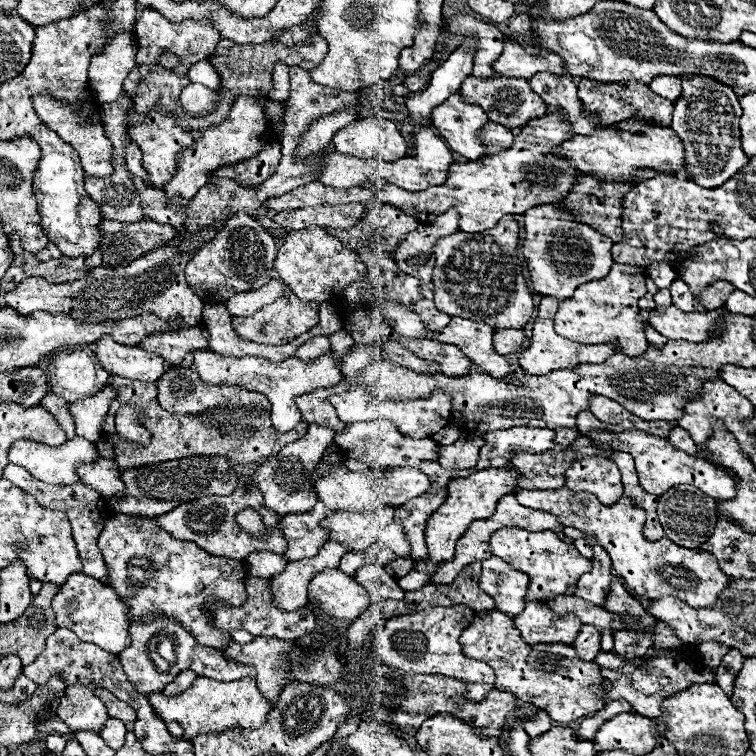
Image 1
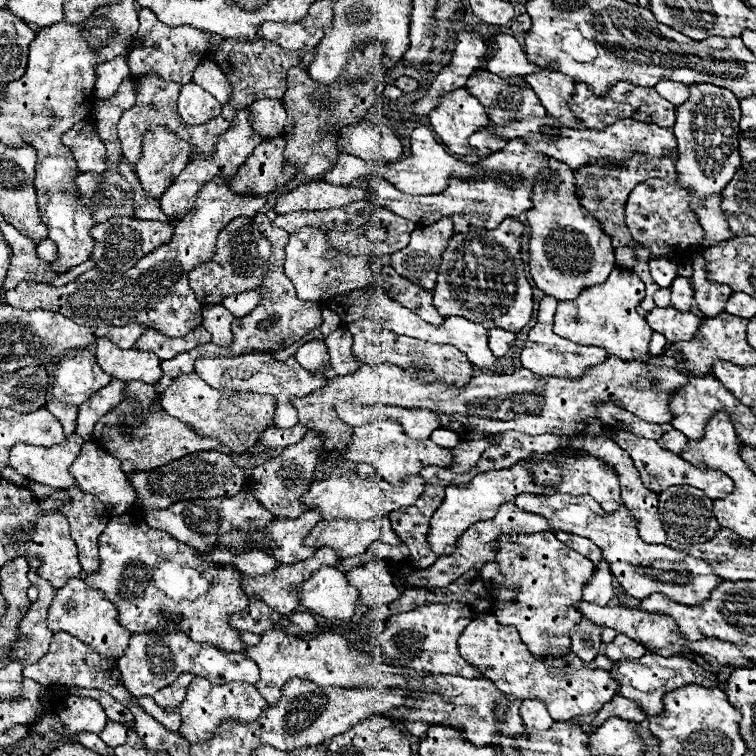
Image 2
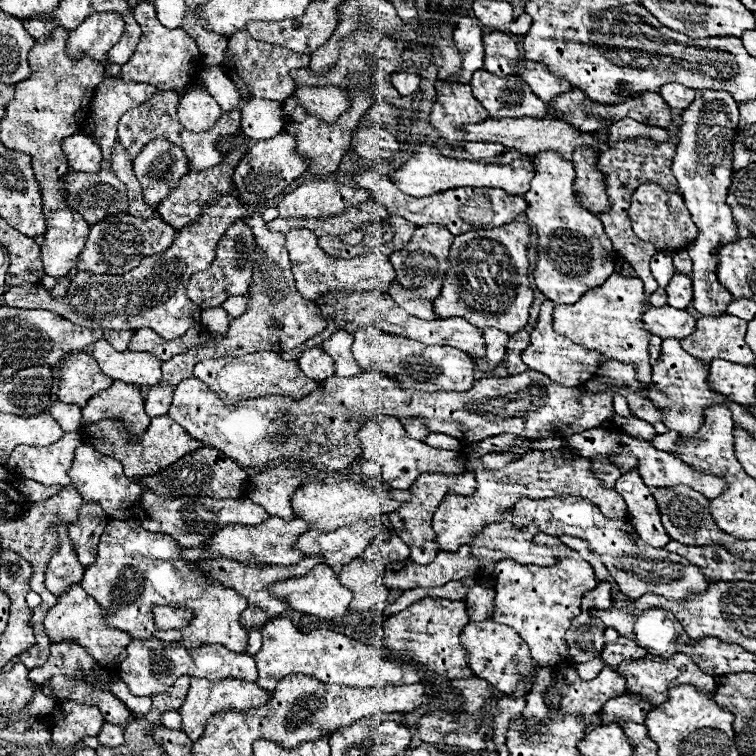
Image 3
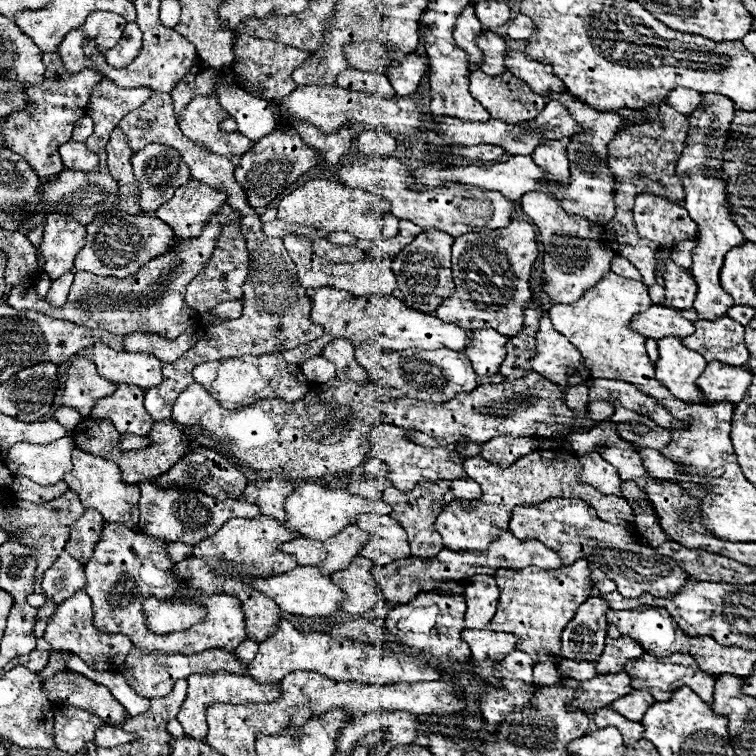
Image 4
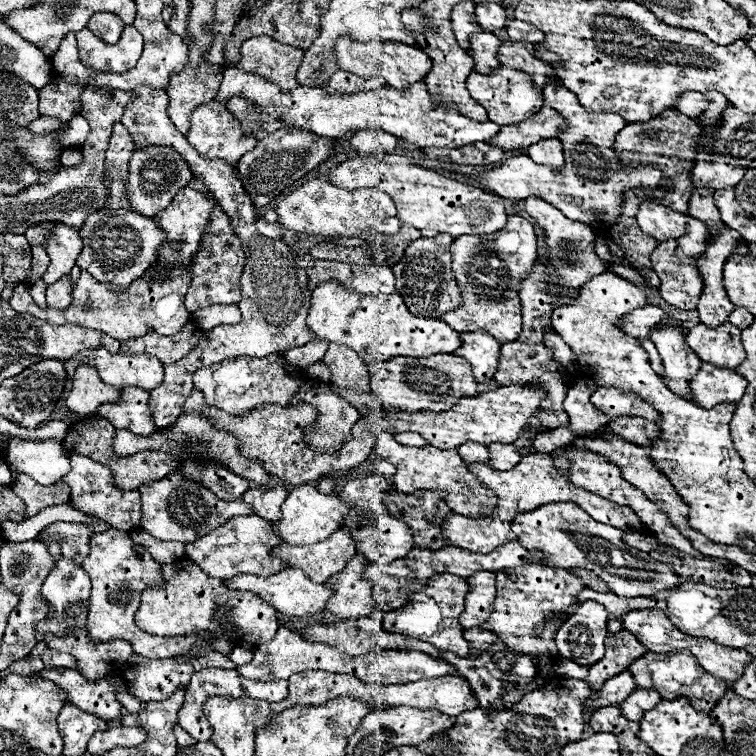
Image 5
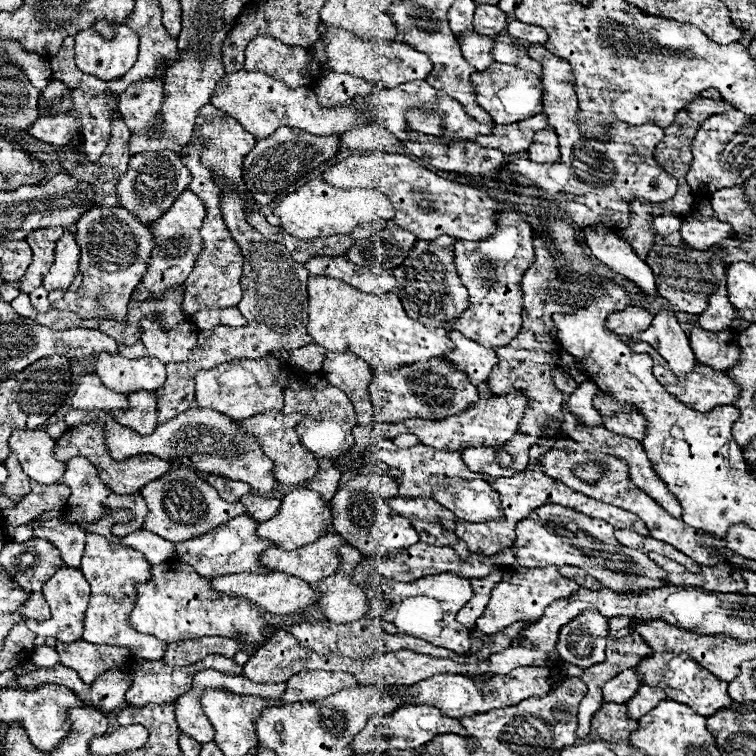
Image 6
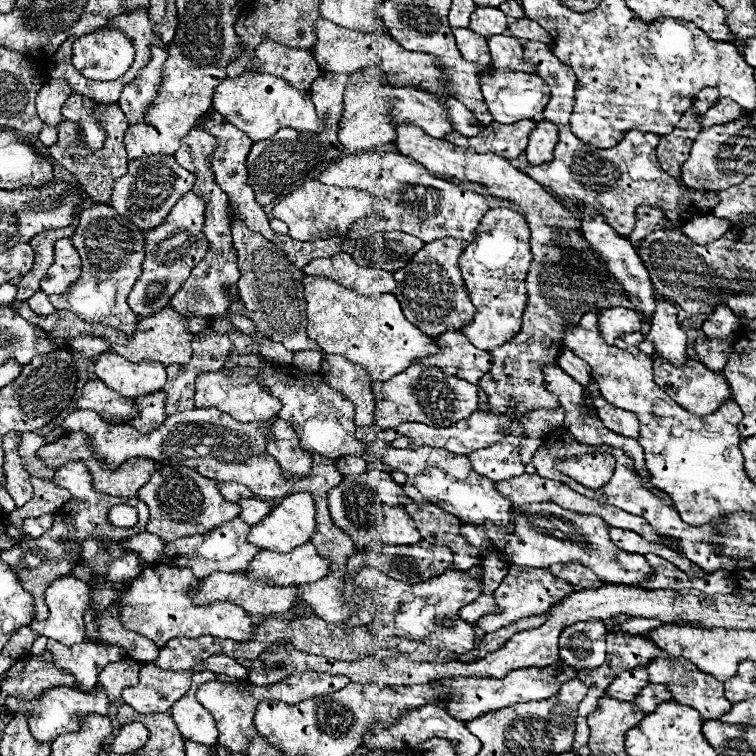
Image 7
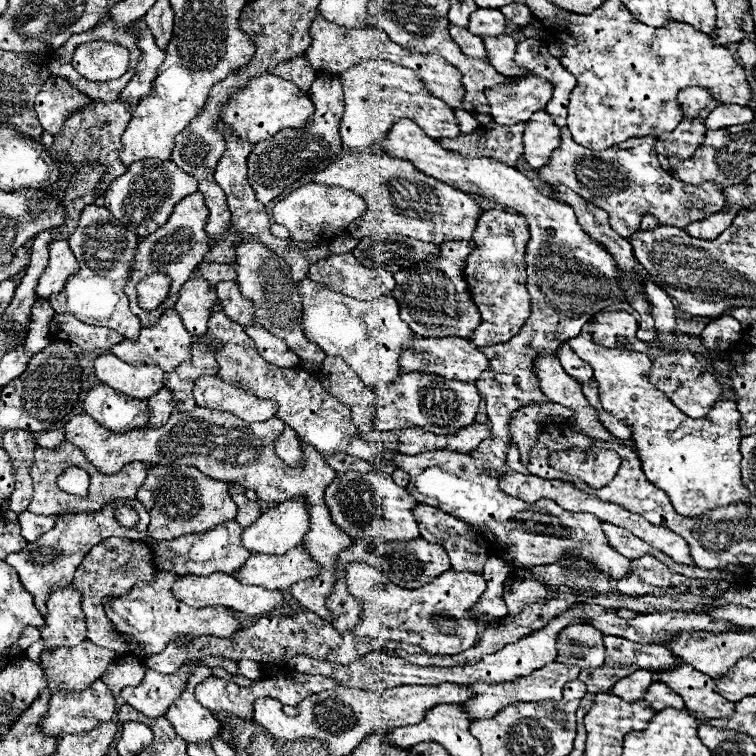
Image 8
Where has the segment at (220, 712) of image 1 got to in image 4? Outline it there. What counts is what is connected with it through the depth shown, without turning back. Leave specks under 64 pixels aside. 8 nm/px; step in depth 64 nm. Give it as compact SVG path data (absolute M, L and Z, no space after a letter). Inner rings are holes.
M194 674L188 682L188 696L178 712L178 720L184 726L184 732L194 738L202 740L208 734L206 724L206 710L214 704L258 704L272 702L280 697L280 684L258 684L248 676L238 674Z

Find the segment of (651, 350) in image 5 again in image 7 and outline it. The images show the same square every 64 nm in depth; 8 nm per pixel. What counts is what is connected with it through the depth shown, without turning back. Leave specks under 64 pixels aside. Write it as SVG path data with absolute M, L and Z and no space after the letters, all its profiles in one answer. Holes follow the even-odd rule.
M656 356L654 358L654 382L668 396L672 396L674 402L680 402L680 406L684 406L686 410L692 410L692 414L700 414L700 416L712 414L712 410L716 410L716 406L720 406L726 400L730 400L730 384L726 382L726 378L716 374L716 372L712 372L712 370L708 370L696 358L690 358L688 366L676 368L666 358Z

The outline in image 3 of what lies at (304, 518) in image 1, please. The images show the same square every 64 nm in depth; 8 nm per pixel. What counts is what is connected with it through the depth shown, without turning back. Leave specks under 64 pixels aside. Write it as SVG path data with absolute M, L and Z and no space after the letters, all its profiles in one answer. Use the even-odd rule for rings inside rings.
M278 516L268 518L268 522L262 522L260 526L226 526L212 538L212 542L204 544L204 550L208 552L222 552L226 558L244 560L244 558L256 558L262 560L268 566L294 566L304 558L302 552L294 548L300 534L308 530L308 522L302 518L296 518L292 522L286 522ZM294 552L294 554L292 554Z

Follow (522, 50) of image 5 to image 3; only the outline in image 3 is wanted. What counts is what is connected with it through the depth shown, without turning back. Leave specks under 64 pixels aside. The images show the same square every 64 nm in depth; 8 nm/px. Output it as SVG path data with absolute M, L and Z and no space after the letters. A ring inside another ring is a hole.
M526 58L520 60L520 74L518 76L524 78L524 82L530 84L532 92L536 96L540 96L540 100L546 106L552 104L554 96L560 96L560 94L570 90L570 84L564 78L554 76L544 66L540 66L540 64L532 62L532 60L526 60Z

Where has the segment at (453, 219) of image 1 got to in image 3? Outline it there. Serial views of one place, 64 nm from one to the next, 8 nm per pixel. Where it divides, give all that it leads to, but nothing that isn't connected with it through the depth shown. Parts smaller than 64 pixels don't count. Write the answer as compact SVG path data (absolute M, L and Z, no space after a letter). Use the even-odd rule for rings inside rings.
M422 226L416 228L412 240L402 248L400 252L394 252L390 256L390 262L396 270L396 280L402 286L414 288L420 292L420 296L434 300L440 294L442 288L442 278L448 272L448 250L452 244L454 234L450 234L448 228L444 226Z

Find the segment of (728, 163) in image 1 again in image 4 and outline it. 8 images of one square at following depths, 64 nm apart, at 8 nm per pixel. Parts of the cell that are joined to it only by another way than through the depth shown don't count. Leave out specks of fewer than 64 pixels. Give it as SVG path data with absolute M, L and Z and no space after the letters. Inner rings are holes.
M706 92L702 94L700 106L688 116L690 130L684 140L684 150L676 162L676 176L684 186L684 206L690 218L698 224L696 246L692 252L692 276L698 286L694 308L700 318L720 318L732 306L732 296L720 286L720 262L724 260L724 250L740 246L744 236L738 226L730 220L730 210L726 206L726 182L722 178L706 176L704 172L720 172L724 164L724 150L728 142L728 128L734 120L734 102L728 96Z

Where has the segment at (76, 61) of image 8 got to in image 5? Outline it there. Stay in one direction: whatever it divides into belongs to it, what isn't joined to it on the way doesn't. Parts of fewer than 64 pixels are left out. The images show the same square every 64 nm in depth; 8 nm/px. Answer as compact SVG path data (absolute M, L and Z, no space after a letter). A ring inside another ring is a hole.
M124 26L118 44L109 45L87 28L76 33L79 56L83 64L94 70L130 70L142 52L142 34L134 26Z

